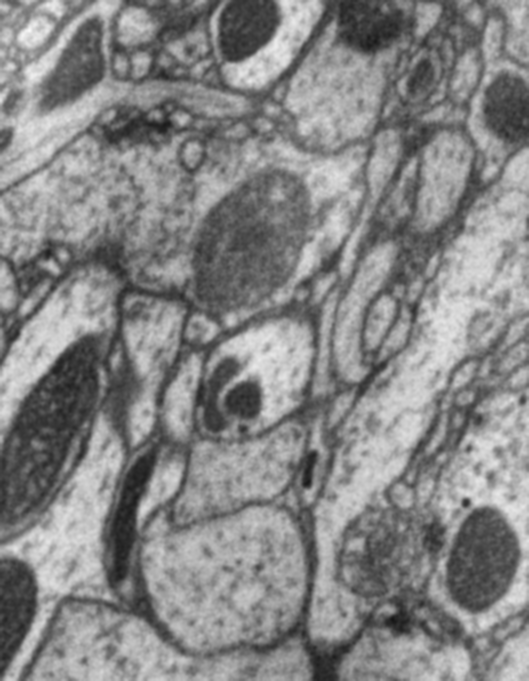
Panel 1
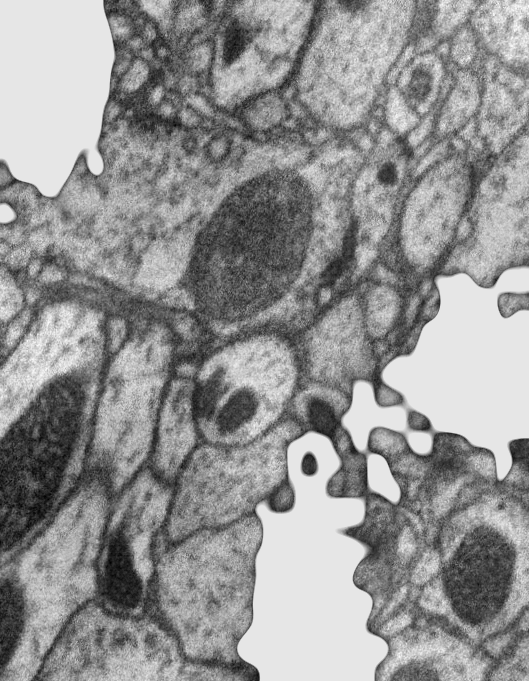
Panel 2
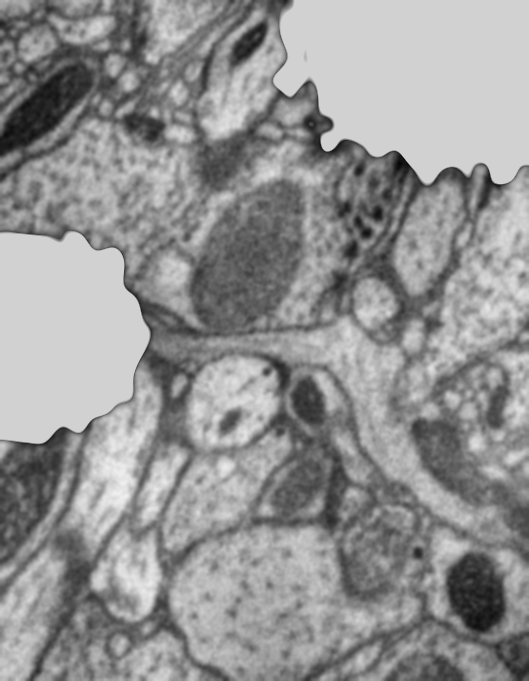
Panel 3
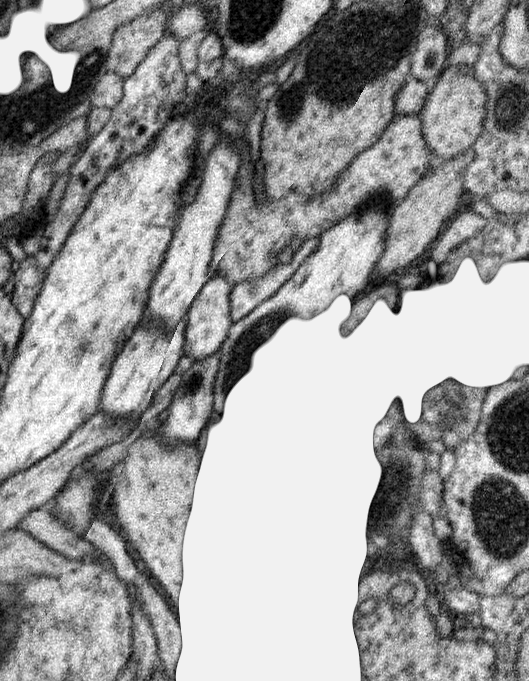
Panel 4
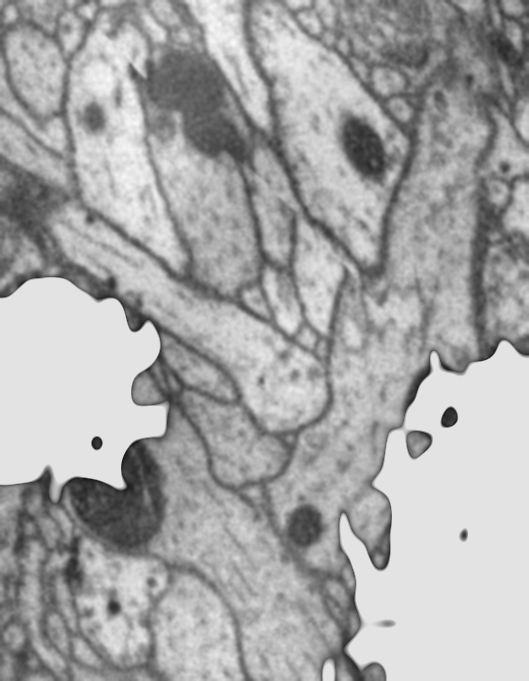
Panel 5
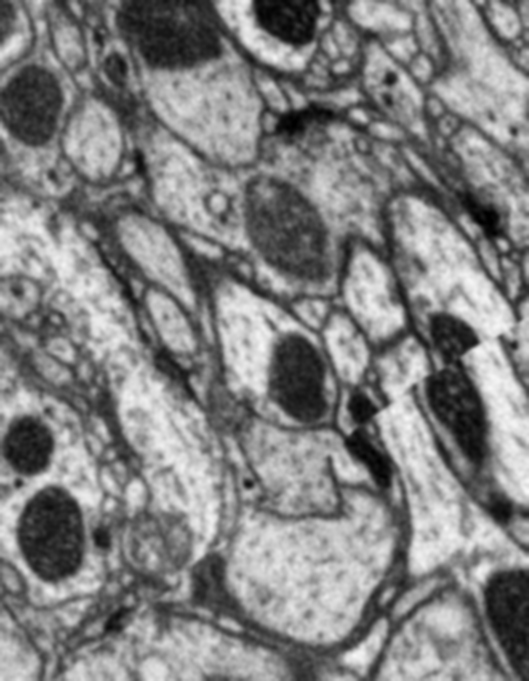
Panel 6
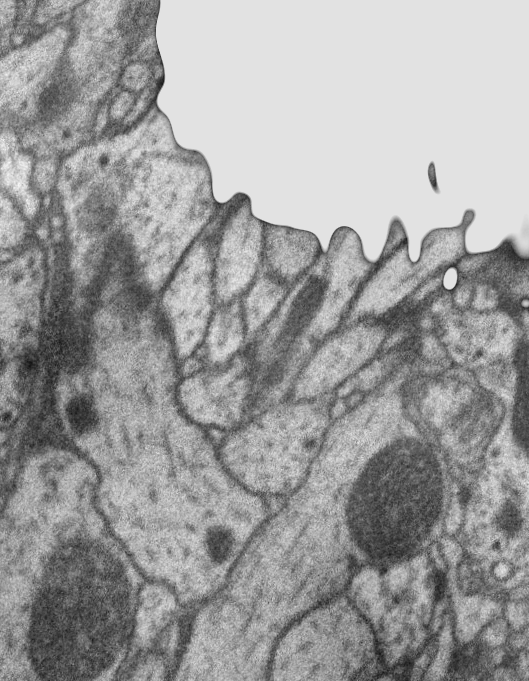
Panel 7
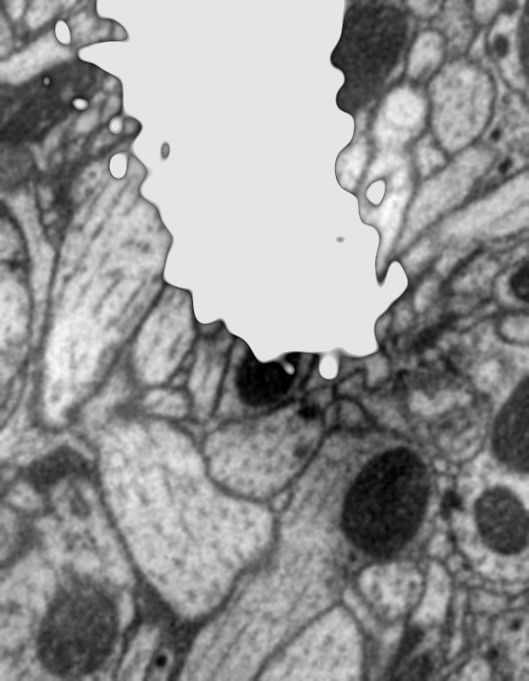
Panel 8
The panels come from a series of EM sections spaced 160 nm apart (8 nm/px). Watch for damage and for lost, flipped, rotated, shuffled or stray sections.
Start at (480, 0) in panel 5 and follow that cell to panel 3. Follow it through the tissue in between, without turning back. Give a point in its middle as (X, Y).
(40, 42)

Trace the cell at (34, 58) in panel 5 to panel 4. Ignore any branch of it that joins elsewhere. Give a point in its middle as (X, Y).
(452, 120)

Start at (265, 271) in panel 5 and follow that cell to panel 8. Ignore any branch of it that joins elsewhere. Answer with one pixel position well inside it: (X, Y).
(212, 352)

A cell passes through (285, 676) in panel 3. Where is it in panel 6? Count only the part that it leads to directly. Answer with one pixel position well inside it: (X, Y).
(309, 580)

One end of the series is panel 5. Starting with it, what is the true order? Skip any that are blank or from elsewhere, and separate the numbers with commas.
5, 7, 8, 4, 6, 1, 2, 3

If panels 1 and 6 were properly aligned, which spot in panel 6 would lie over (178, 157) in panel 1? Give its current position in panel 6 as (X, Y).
(360, 150)

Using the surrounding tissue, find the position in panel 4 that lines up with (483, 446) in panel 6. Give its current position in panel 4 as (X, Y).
(29, 449)

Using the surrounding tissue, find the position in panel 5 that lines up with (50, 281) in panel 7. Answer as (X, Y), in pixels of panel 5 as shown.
(487, 289)

